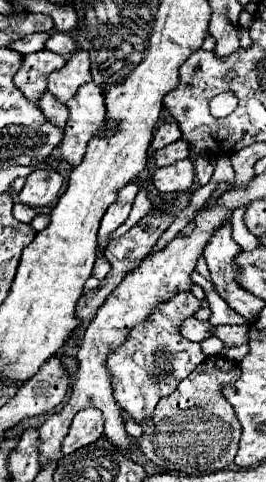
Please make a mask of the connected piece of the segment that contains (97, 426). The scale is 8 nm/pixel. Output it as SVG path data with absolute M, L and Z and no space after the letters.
M84 408L72 420L70 432L62 444L62 454L70 454L82 446L88 446L102 436L104 436L102 412L96 408Z

